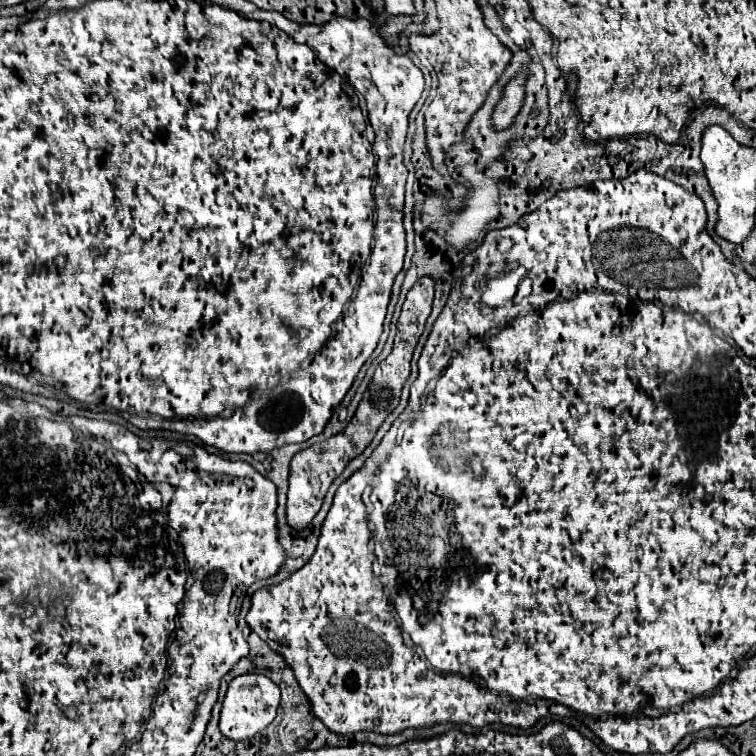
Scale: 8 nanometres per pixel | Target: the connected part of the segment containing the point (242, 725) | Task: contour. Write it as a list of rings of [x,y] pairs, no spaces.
[[[247,673],[241,677],[235,677],[229,683],[225,701],[223,701],[223,711],[221,711],[221,733],[233,741],[243,741],[243,739],[251,739],[253,735],[257,735],[259,731],[263,731],[273,719],[275,719],[275,711],[279,707],[281,701],[281,691],[279,687],[267,679],[265,675],[257,675],[257,673]]]

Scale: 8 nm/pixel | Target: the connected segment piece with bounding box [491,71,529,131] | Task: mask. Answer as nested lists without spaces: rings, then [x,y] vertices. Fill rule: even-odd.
[[[521,71],[505,85],[503,95],[501,95],[501,99],[495,105],[493,115],[491,115],[493,129],[503,131],[503,129],[509,129],[515,123],[515,117],[521,111],[521,105],[525,101],[525,81],[527,81],[527,77],[529,77],[529,73]]]

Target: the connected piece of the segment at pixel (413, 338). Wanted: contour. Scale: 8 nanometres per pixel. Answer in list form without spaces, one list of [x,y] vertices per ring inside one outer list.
[[[421,277],[407,293],[407,299],[403,303],[399,321],[397,321],[397,335],[395,335],[395,343],[393,343],[393,351],[387,355],[385,361],[381,361],[375,369],[373,375],[373,385],[369,385],[367,395],[363,397],[363,401],[359,403],[353,419],[349,421],[347,429],[333,435],[331,439],[311,445],[303,451],[299,451],[293,461],[291,461],[291,477],[289,477],[289,495],[287,495],[287,521],[291,527],[295,527],[297,531],[307,527],[311,523],[311,519],[319,513],[321,505],[323,505],[323,497],[329,489],[329,485],[333,483],[335,477],[339,477],[347,463],[351,459],[355,459],[357,455],[361,455],[365,451],[365,447],[373,441],[377,429],[381,427],[381,423],[387,419],[387,415],[397,407],[399,397],[401,397],[401,389],[405,385],[405,381],[409,379],[409,363],[415,351],[415,345],[423,333],[425,321],[431,313],[431,303],[433,303],[433,279],[431,277]]]

